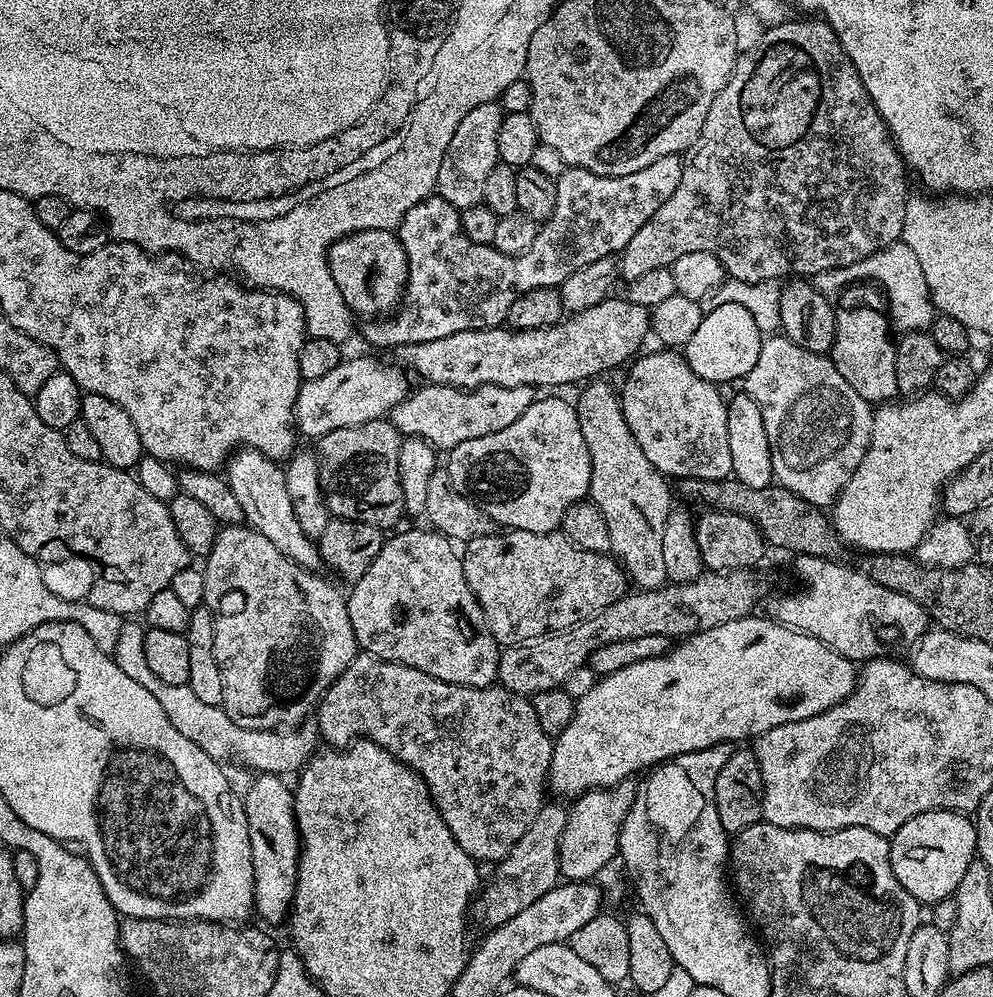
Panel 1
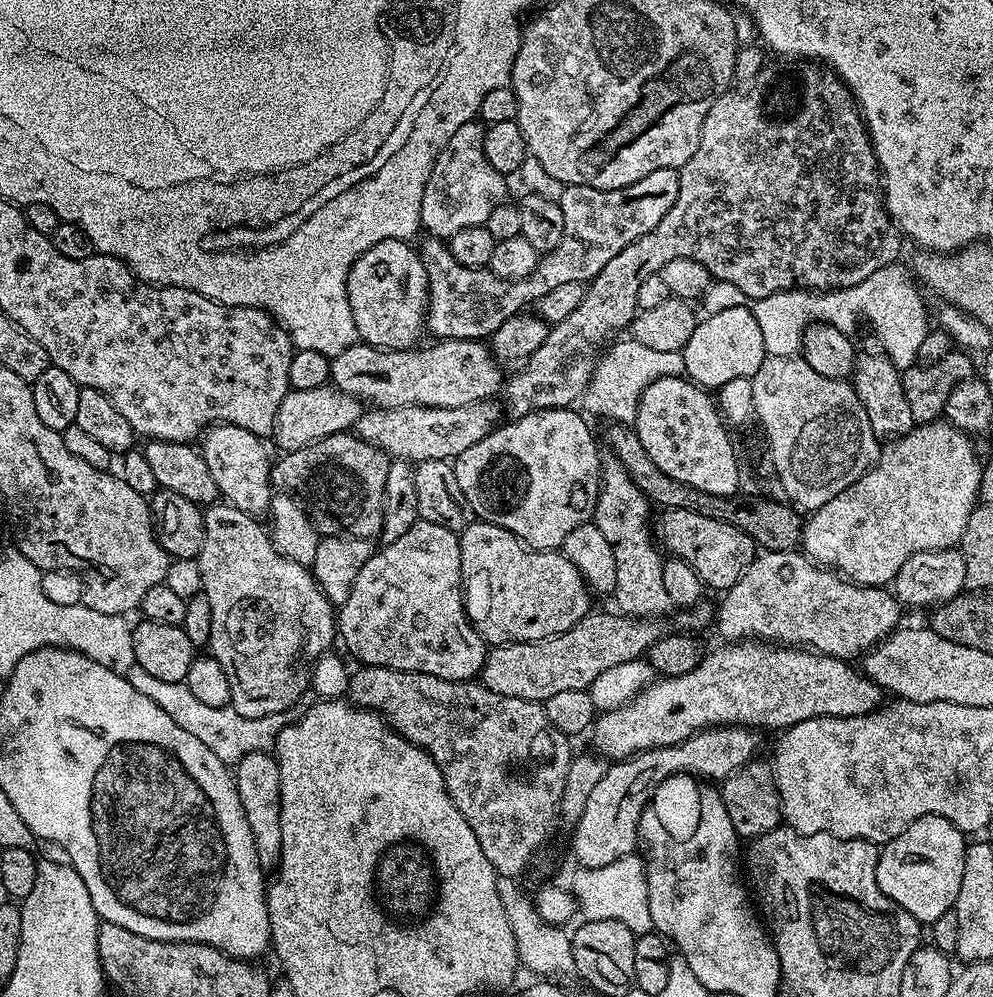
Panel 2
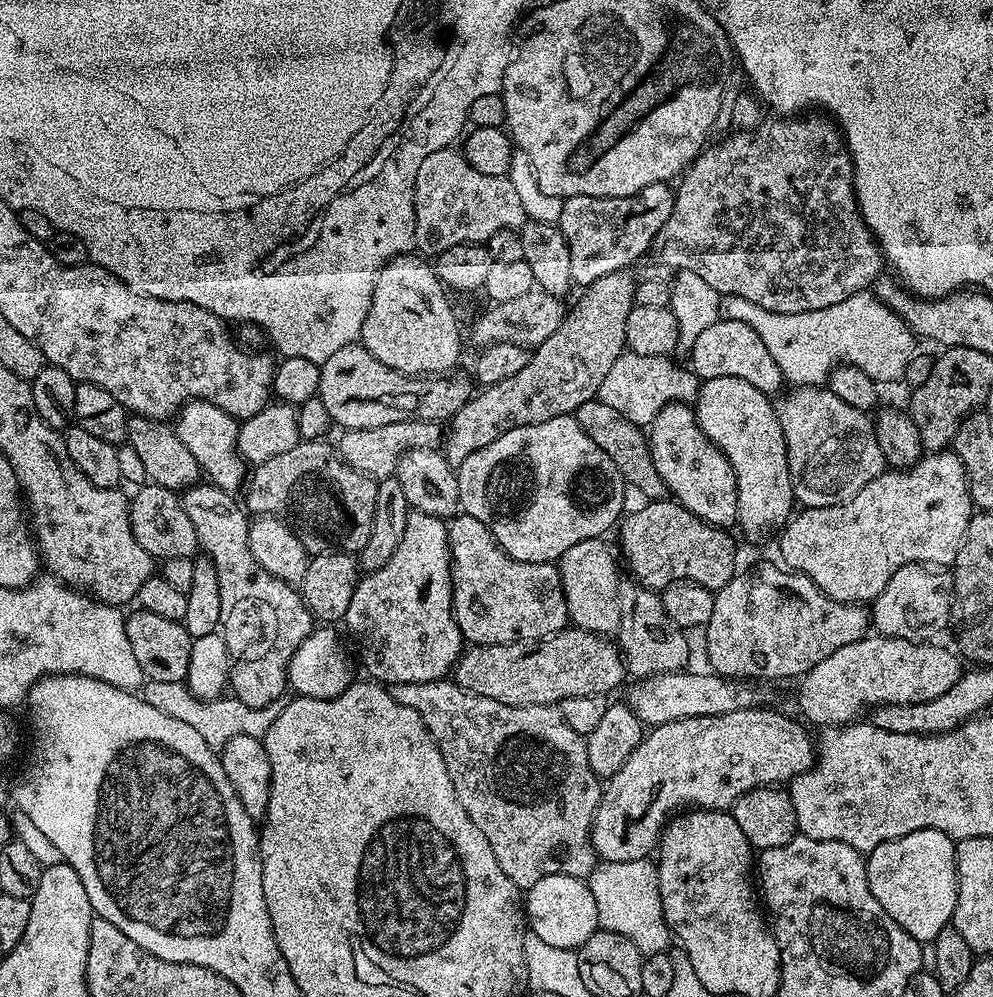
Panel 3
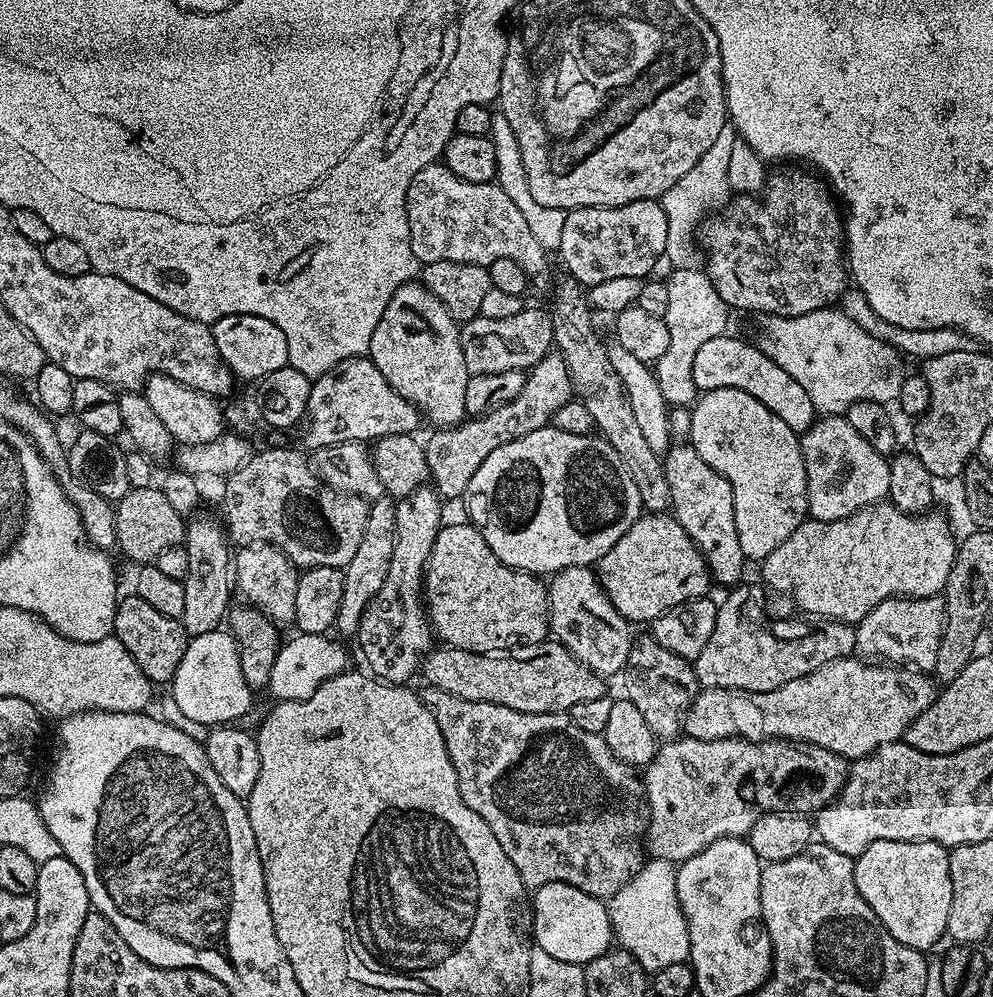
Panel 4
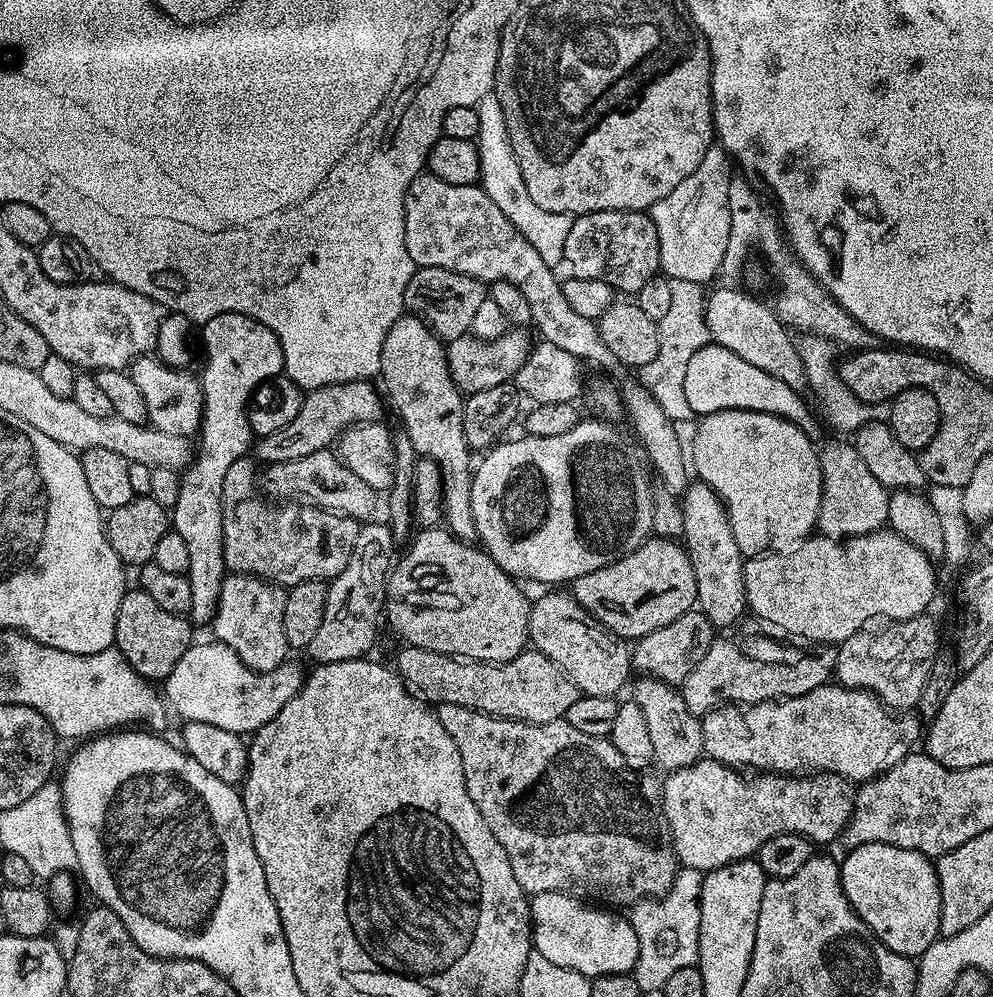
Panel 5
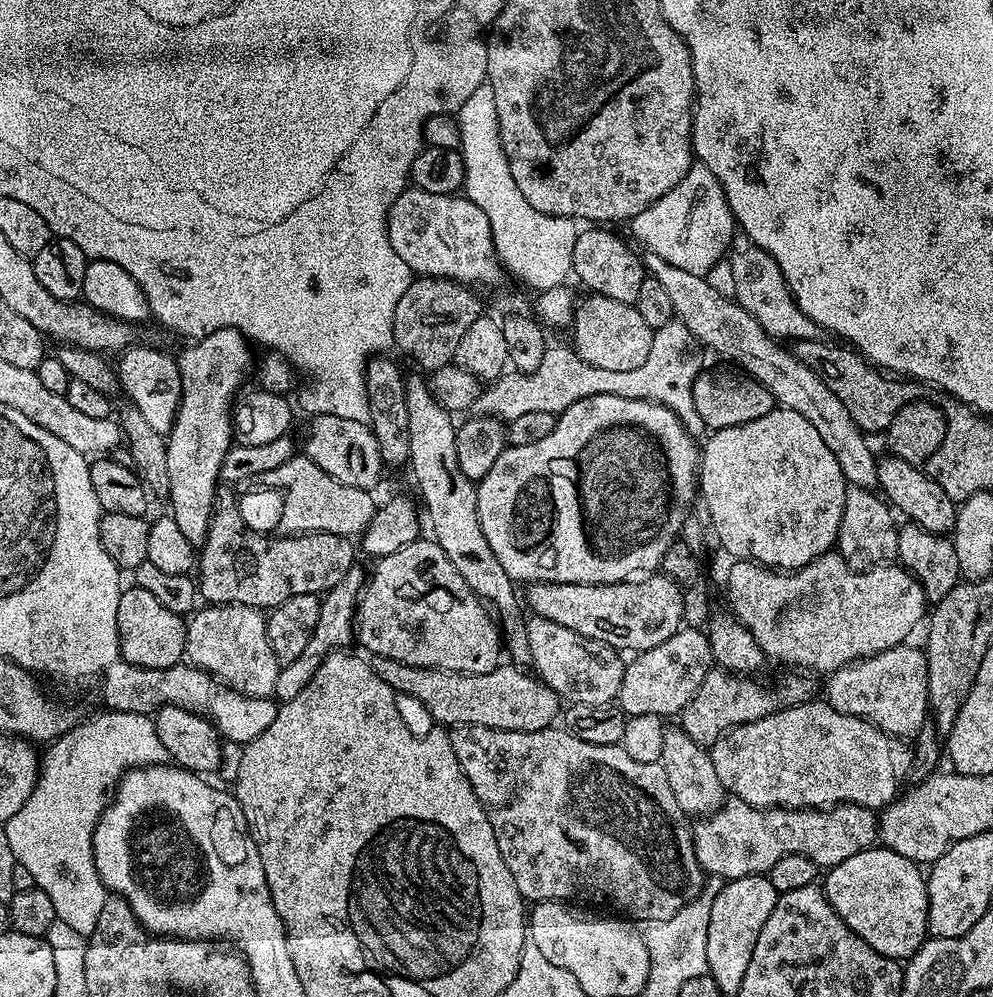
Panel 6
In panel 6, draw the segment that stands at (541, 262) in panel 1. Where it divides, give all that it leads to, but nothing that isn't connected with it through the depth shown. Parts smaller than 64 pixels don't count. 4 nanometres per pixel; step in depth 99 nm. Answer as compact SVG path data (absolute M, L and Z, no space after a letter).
M588 226L577 235L572 255L572 276L580 279L588 287L589 293L606 298L614 298L614 302L635 305L638 290L646 279L644 261L632 253L632 248L620 236L604 226Z

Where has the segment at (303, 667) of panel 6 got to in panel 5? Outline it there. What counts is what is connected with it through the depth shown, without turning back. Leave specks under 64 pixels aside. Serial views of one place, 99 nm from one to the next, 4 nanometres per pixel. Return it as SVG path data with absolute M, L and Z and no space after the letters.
M376 522L360 524L358 538L350 554L350 562L346 562L346 570L342 570L342 574L338 574L327 585L326 610L322 610L322 623L318 625L318 634L314 634L313 640L306 645L306 652L313 665L358 660L367 657L371 653L368 651L376 644L376 627L382 624L384 593L388 590L388 573L394 563L394 555L392 556L394 537L387 523L372 523Z

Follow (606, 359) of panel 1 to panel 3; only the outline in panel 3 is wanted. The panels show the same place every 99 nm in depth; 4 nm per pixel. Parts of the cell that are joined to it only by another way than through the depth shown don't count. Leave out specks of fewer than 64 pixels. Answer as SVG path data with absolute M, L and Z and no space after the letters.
M357 342L350 346L342 346L342 350L330 354L326 362L320 365L320 390L318 404L324 407L324 412L340 427L340 430L366 430L376 426L390 426L392 422L407 420L435 420L448 422L467 400L474 395L474 384L471 379L457 374L448 374L443 378L426 376L403 376L398 370L390 370L390 366L382 366L378 358L370 354L363 344Z

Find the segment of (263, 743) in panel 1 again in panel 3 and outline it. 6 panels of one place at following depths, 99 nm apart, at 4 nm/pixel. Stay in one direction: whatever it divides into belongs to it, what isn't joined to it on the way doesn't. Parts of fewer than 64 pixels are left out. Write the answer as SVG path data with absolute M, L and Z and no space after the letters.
M147 681L143 685L142 695L154 710L162 714L170 714L170 718L178 718L178 722L186 722L194 731L214 750L224 747L230 738L238 738L238 734L250 734L251 736L264 737L266 730L270 730L274 718L282 714L285 706L283 699L270 702L266 706L246 706L242 701L235 698L221 698L218 700L200 700L189 688L187 683L178 682L154 682Z

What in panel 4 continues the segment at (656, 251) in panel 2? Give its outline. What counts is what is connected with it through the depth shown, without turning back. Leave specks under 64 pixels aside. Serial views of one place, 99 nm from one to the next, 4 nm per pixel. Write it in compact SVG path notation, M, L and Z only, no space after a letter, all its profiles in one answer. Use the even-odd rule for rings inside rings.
M811 171L808 172L784 172L781 176L776 177L773 175L767 181L759 198L753 198L748 194L737 195L736 201L733 199L727 205L727 208L729 207L728 213L721 220L712 218L703 225L702 231L704 230L704 233L701 236L699 233L698 240L701 245L704 243L704 248L708 251L706 273L710 282L713 283L714 290L718 290L718 298L722 298L722 302L726 302L729 309L741 308L744 312L764 312L763 314L768 316L801 316L802 314L810 314L819 308L835 305L843 297L846 285L850 280L849 273L846 271L846 224L842 219L841 209L834 199L833 189L819 175L813 174ZM553 350L525 375L524 385L516 398L490 410L485 416L465 418L450 428L436 428L433 436L422 444L435 491L445 501L455 496L456 499L463 497L470 486L470 478L474 478L474 470L478 470L478 466L498 450L498 446L506 446L506 442L526 438L526 434L534 434L534 430L549 427L558 408L565 406L573 396L567 364L560 353Z

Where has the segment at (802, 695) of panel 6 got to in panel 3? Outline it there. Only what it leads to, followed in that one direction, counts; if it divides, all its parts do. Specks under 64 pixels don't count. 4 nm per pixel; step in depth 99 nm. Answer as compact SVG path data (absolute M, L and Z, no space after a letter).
M779 563L776 564L756 564L753 568L746 569L745 572L744 569L737 571L732 580L726 582L726 586L715 589L714 614L710 614L710 622L706 626L706 633L708 632L709 664L707 667L715 675L725 678L735 678L740 682L752 682L748 680L788 680L791 676L800 678L803 677L805 672L809 672L811 668L818 666L818 662L822 662L822 658L830 658L830 654L834 654L834 650L842 650L842 646L850 646L850 642L858 642L869 635L870 612L867 607L861 606L859 603L843 604L842 602L838 602L822 592L810 578L806 578L800 572L793 572Z

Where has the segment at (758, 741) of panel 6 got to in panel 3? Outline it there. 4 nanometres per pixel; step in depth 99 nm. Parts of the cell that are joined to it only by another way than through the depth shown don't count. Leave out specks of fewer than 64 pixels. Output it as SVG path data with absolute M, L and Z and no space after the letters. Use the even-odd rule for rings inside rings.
M869 634L863 640L850 642L850 646L842 646L842 650L834 650L830 658L822 658L799 681L799 715L809 725L843 726L859 717L856 715L864 704L917 704L946 694L960 680L962 660L955 651L936 643ZM667 672L661 676L649 676L643 682L636 682L628 692L626 703L634 710L638 719L645 725L655 726L674 722L682 718L702 718L703 716L718 716L730 714L739 708L751 708L757 703L751 687L737 682L732 678L725 678L704 672Z

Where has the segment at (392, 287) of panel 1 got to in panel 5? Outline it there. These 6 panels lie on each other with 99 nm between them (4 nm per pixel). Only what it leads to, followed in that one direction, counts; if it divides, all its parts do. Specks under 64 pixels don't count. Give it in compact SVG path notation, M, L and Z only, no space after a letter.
M411 314L400 316L398 322L394 322L394 326L390 326L390 334L386 336L386 342L382 344L379 379L384 380L385 386L388 387L389 397L387 396L387 399L390 404L390 399L392 399L397 414L404 419L402 430L408 435L410 442L414 442L414 450L421 457L433 460L436 467L440 469L440 481L444 491L443 523L448 531L459 540L475 541L477 534L474 526L474 510L470 510L474 460L471 460L473 457L470 455L470 449L462 430L465 397L450 378L445 341L439 340L416 316Z

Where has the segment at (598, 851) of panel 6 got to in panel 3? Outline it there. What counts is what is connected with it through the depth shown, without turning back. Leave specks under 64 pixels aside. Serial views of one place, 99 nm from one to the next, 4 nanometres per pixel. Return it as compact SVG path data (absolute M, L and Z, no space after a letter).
M451 679L435 680L434 682L406 682L405 684L393 684L390 688L392 697L402 706L410 706L422 718L426 730L434 738L442 758L446 762L446 770L450 770L450 782L454 782L454 794L458 794L458 802L462 802L462 810L474 818L474 826L486 834L486 842L490 842L490 850L494 850L494 858L498 858L498 866L502 866L503 872L509 876L522 890L527 890L538 882L538 878L546 878L550 874L566 874L587 878L592 875L598 866L598 857L592 849L592 823L594 814L600 805L602 795L602 780L590 770L590 758L588 757L588 742L585 737L579 736L562 718L559 707L550 704L525 704L523 706L510 706L502 702L494 702L494 698L482 698L473 692L467 692L459 684Z

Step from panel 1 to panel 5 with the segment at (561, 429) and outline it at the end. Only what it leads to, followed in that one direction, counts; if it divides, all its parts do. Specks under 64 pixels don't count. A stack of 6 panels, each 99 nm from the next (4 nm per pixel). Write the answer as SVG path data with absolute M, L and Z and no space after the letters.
M584 418L566 434L553 437L534 437L524 434L521 435L521 440L505 439L483 453L484 461L481 464L479 461L475 465L472 474L470 510L474 510L474 526L479 543L484 551L494 558L494 562L498 562L498 566L503 572L507 572L509 576L519 578L521 581L537 580L540 584L548 584L544 586L564 586L573 580L582 578L582 574L590 574L602 566L622 559L626 554L630 554L636 548L644 545L645 540L653 535L651 514L654 488L648 485L648 478L644 474L644 468L646 472L645 457L642 455L641 449L634 443L633 437L631 435L628 437L626 433L619 432L615 427L617 427L615 423L603 419Z

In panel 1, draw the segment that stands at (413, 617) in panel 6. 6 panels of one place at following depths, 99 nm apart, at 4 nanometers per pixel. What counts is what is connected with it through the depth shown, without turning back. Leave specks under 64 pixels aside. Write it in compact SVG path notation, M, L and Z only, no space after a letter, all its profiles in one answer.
M497 530L489 536L467 541L462 548L464 573L470 590L480 603L488 628L502 646L525 644L549 632L562 632L606 610L629 591L630 581L620 561L606 552L577 548L563 532Z

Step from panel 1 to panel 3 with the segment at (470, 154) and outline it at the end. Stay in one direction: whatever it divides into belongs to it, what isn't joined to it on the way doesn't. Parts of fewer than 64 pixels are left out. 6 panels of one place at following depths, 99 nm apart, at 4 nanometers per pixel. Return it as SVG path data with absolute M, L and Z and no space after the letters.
M453 146L434 150L424 163L422 174L416 177L416 201L414 202L414 222L416 223L417 253L428 258L439 256L442 250L450 250L459 244L484 244L494 234L509 230L519 230L525 224L526 217L522 210L522 198L514 191L514 186L507 176L483 176L478 174L466 162L463 151Z

